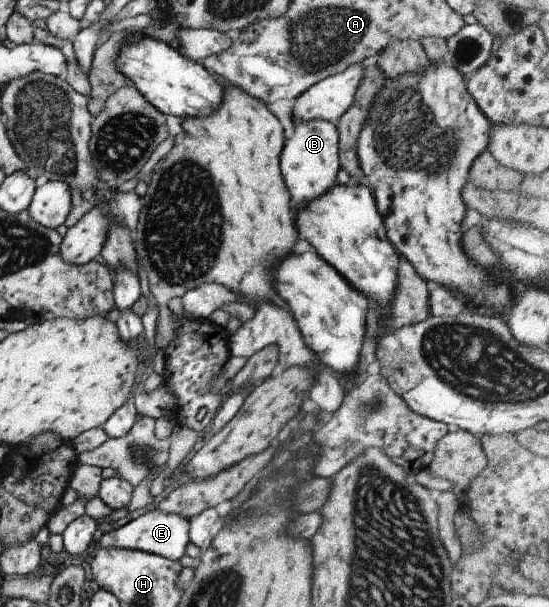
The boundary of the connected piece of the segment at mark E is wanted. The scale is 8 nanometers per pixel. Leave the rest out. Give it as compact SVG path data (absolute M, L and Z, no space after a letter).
M154 509L131 520L124 526L104 534L100 539L101 548L121 548L141 550L167 558L167 560L178 561L185 555L188 544L191 543L189 536L191 520L183 518L179 514L163 512Z

